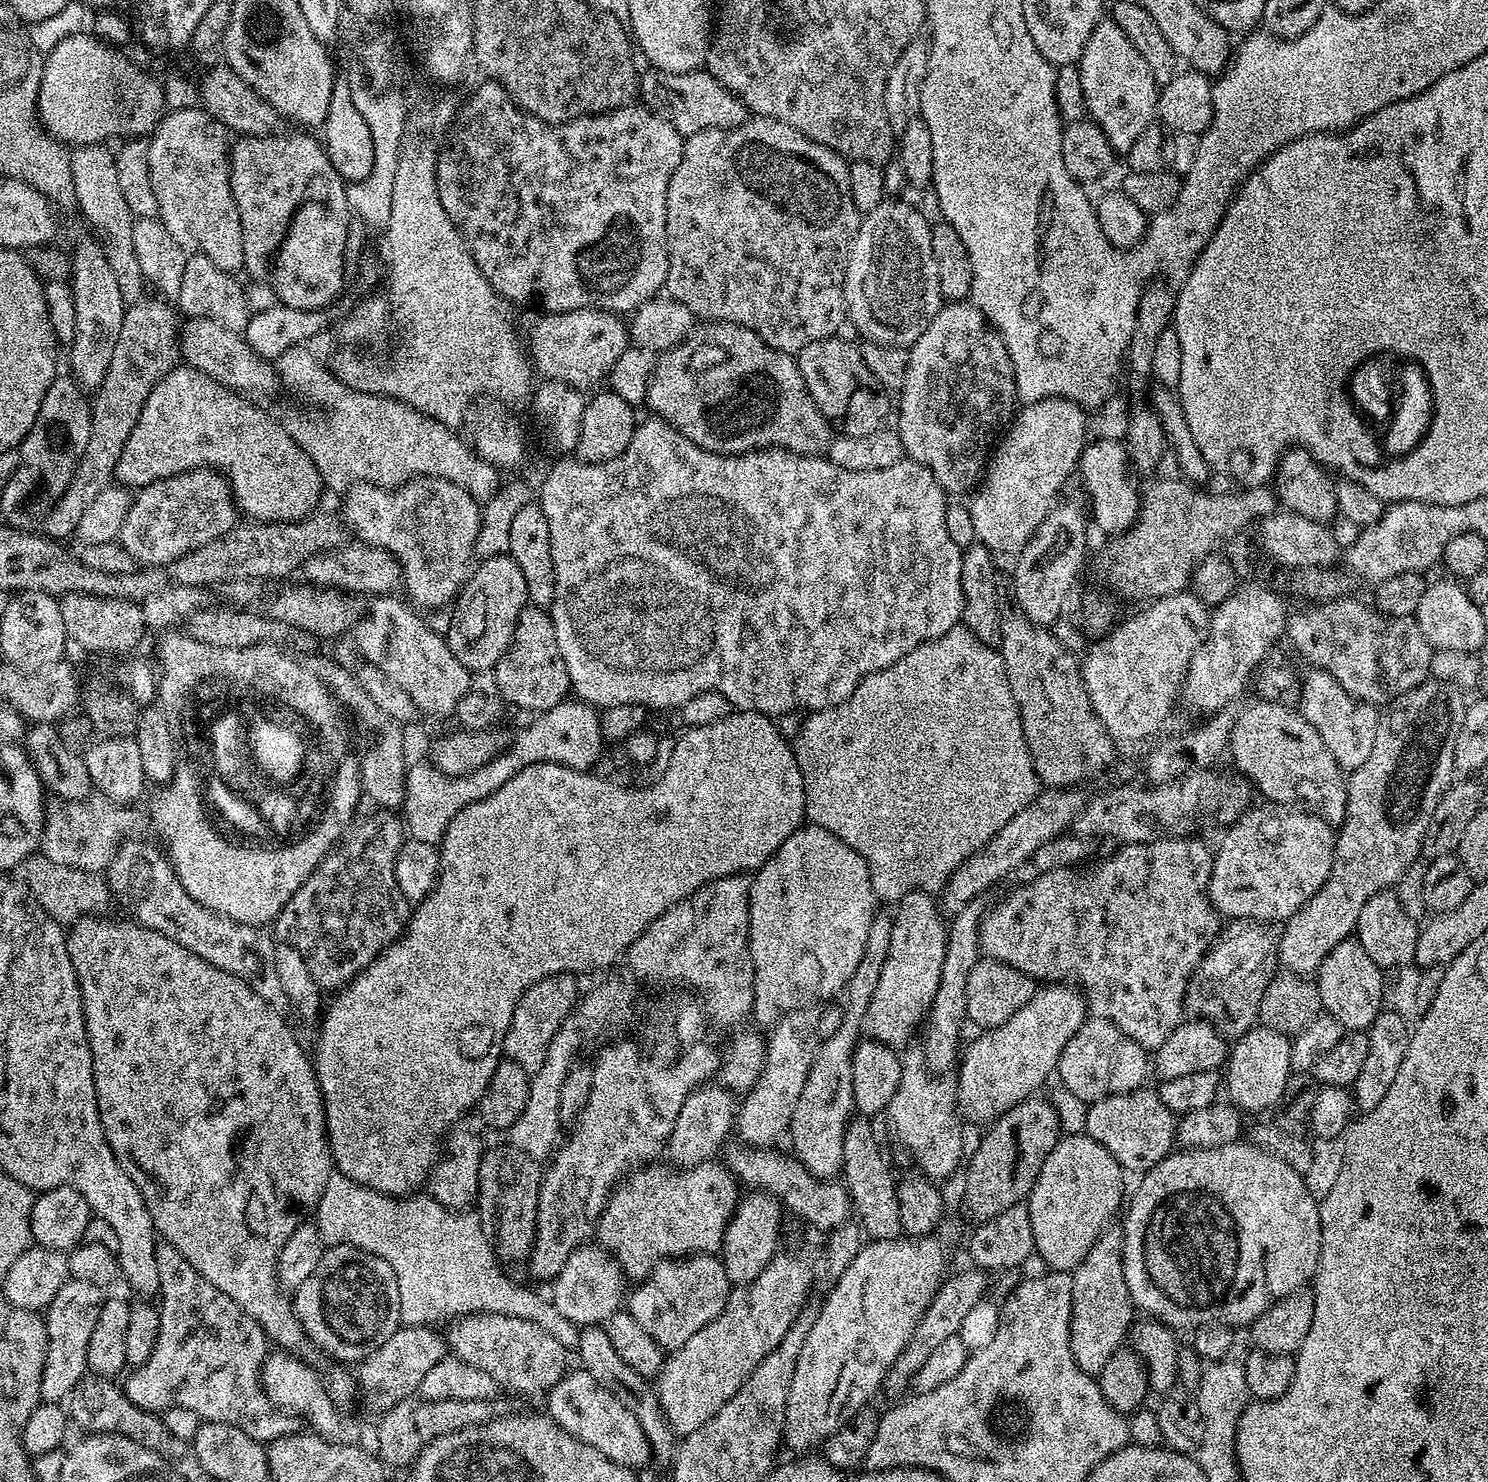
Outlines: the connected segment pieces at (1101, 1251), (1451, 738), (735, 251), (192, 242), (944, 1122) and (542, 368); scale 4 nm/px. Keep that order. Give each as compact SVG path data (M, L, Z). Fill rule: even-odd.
M1108 1226L1094 1242L1092 1249L1082 1258L1071 1273L1072 1278L1072 1317L1070 1318L1070 1354L1074 1354L1074 1362L1085 1374L1093 1378L1099 1377L1102 1366L1110 1362L1110 1354L1114 1354L1125 1343L1134 1324L1134 1301L1124 1281L1124 1237L1121 1229Z
M1429 678L1424 684L1418 685L1416 689L1412 689L1408 693L1402 694L1401 697L1393 700L1392 703L1389 703L1383 709L1380 725L1378 726L1378 734L1374 734L1374 750L1370 750L1370 758L1366 758L1366 762L1362 762L1362 766L1351 769L1350 775L1347 777L1348 797L1346 798L1346 814L1344 815L1343 824L1339 825L1338 831L1335 833L1336 849L1332 855L1330 874L1326 878L1324 885L1304 905L1292 916L1288 917L1287 920L1283 921L1282 928L1284 928L1284 933L1281 936L1279 933L1278 936L1278 964L1285 973L1301 978L1315 977L1322 966L1322 962L1330 954L1330 950L1334 950L1334 946L1338 946L1342 941L1349 939L1355 933L1358 914L1362 914L1362 906L1366 906L1366 902L1370 902L1370 898L1374 898L1374 894L1389 891L1393 886L1399 884L1401 880L1405 879L1409 866L1421 859L1420 847L1422 846L1422 838L1426 834L1426 826L1430 826L1430 814L1434 814L1434 806L1438 806L1438 798L1442 798L1442 794L1454 782L1454 773L1456 772L1454 742L1464 717L1466 707L1464 696L1465 693L1461 689L1450 686L1441 680Z
M753 115L736 128L711 128L687 137L684 142L682 162L670 178L666 194L666 242L668 243L668 282L666 292L671 299L688 307L696 318L704 322L723 322L749 328L771 348L779 352L799 354L810 342L831 340L843 324L846 324L844 303L844 267L848 264L848 250L852 239L860 229L862 213L850 198L849 161L810 138L801 136L794 126L786 126L781 120ZM744 140L792 140L792 152L779 152L764 144L744 144Z
M203 107L169 111L150 138L149 166L153 194L158 200L158 218L170 230L174 242L184 248L185 253L200 253L223 271L235 273L243 269L242 222L238 206L232 193L230 171L230 144L224 141L226 129Z
M921 1051L907 1052L901 1055L902 1076L887 1106L886 1116L894 1122L905 1148L917 1165L915 1167L929 1179L939 1180L948 1177L959 1162L961 1165L964 1156L962 1120L956 1107L956 1079L950 1074L933 1074L925 1065Z
M583 308L573 312L554 312L541 315L541 320L532 328L532 348L530 347L530 360L535 371L542 374L547 380L560 380L571 384L579 390L587 390L595 380L603 381L611 372L614 362L622 358L622 354L630 347L630 328L624 324L619 315L614 312L605 312L599 308Z

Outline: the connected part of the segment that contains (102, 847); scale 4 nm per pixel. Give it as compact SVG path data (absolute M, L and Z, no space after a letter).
M99 794L87 800L49 799L44 810L44 832L40 835L42 854L53 862L62 862L62 866L103 873L125 839L124 831L132 824L124 812L123 807Z

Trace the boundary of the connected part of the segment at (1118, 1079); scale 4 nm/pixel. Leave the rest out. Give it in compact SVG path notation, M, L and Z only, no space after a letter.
M1099 1018L1085 1019L1074 1038L1066 1042L1058 1065L1059 1083L1086 1102L1145 1087L1148 1072L1150 1076L1150 1056L1146 1049L1134 1042L1134 1038L1122 1034L1114 1022Z

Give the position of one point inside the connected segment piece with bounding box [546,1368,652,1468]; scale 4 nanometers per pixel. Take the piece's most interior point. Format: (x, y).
(578, 1402)

